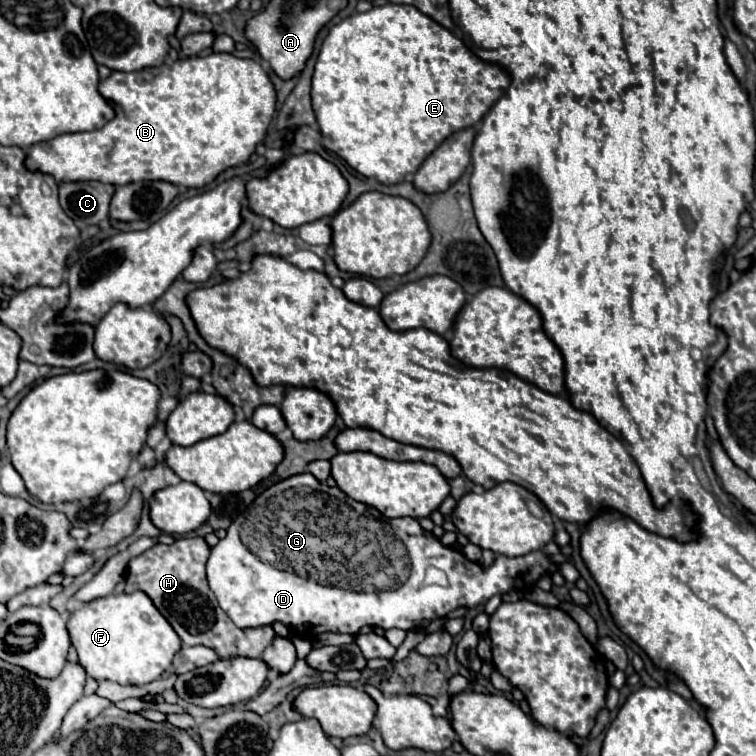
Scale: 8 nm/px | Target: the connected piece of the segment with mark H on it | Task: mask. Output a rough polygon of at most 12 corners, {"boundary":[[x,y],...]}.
{"boundary":[[202,537],[130,559],[150,595],[186,645],[262,657],[272,627],[240,629],[206,581]]}

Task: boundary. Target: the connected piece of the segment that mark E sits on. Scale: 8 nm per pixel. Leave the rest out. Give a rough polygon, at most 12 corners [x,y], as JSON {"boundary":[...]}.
{"boundary":[[414,5],[334,25],[322,145],[384,185],[510,75]]}

